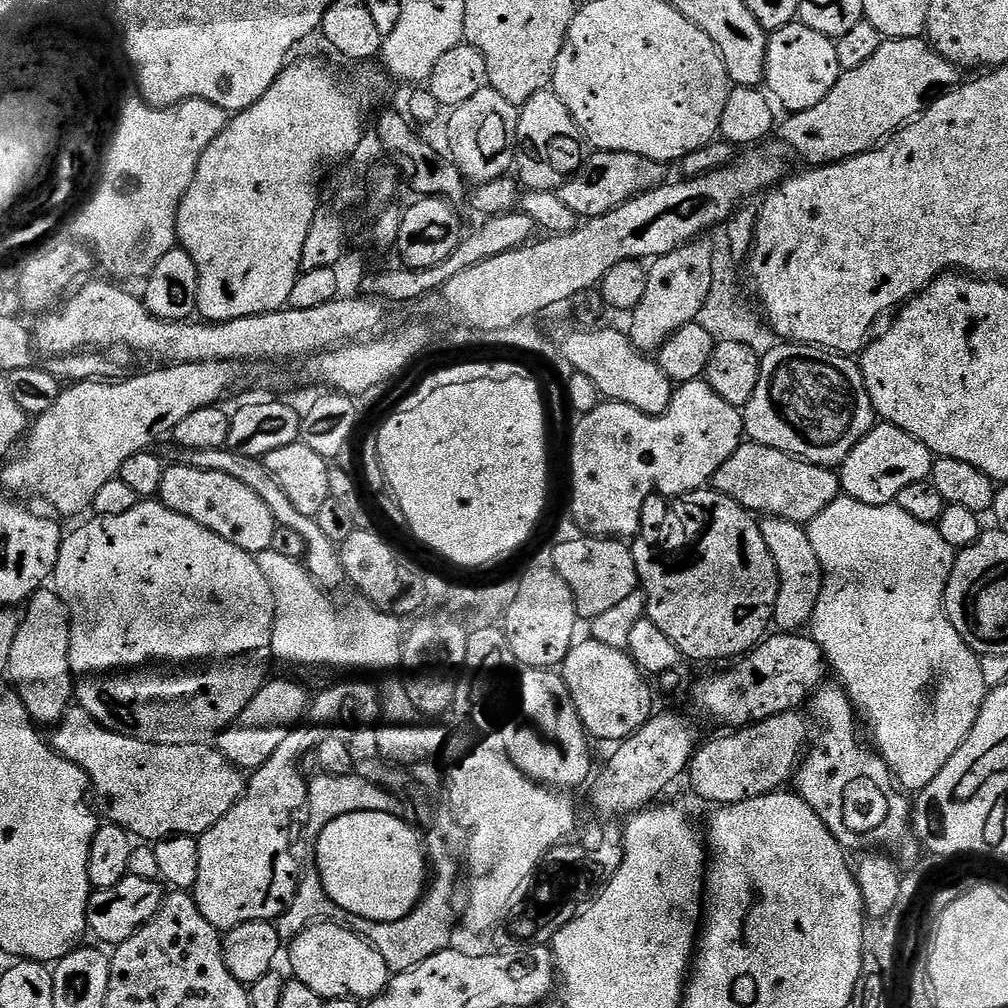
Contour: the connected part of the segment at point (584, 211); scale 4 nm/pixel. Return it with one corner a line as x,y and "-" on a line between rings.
593,151
581,164
580,169
558,190
562,202
574,210
577,218
593,220
602,214
610,214
618,206
628,203
635,196
659,188
669,179
669,165
662,160
642,158
629,152

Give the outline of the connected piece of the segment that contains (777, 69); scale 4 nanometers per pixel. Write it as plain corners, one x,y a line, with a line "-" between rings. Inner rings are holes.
793,22
769,35
764,84
771,99
779,107
781,104
785,113
801,112
810,110
810,106
818,106
818,102
822,102
822,98
834,90
834,82
838,82
841,71
836,42
826,34
818,34
818,30
810,30
810,26

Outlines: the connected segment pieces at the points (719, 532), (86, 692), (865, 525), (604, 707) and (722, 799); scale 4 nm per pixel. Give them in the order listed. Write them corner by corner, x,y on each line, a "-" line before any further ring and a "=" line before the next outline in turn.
701,490
699,492
686,492
682,496
675,498
669,498
667,496
651,496
651,498
644,503
642,506
642,518
640,519
640,531
636,533
634,539
631,541
630,547
632,549
632,557
636,563
636,573
640,579
639,587
642,589
644,594
644,602
646,605
646,616
647,619
654,622
654,626
658,626
658,630
662,630
662,634
666,634
666,638
670,638
670,642
674,642
674,646
678,646
681,657
685,661
688,660
728,660
731,661
733,658
743,657
745,654
752,651
761,640
765,639
766,633
769,631
770,625
774,620
774,613
776,611
776,599
778,598
778,570
774,566
774,558
770,554
770,550
766,546
766,538
762,538
762,530
758,523
757,517
752,512
743,508
738,502
731,500
724,493
717,492
715,490
=
156,498
141,499
140,503
134,506
134,510
128,511
127,514
118,514
115,518
93,515
91,519
86,521
81,528
74,529
69,536
67,533
61,539
60,553
58,554
58,562
54,573
54,590
60,595
62,602
68,608
68,613
70,613
70,650
68,651
68,657
70,658
70,670
74,681
74,696
78,701
79,707
88,711
102,726
127,736
133,736
139,740
149,740
152,744
198,744
211,741
219,736
228,725
234,723
238,718
238,714
242,714
242,710
246,710
246,706
252,701
254,694
258,694
258,690
270,676
268,663
273,663
274,660
272,654
274,594
270,590
270,582
266,578
266,574
262,574
262,570
258,570
258,562
253,553
246,550
238,550
238,546
234,546
234,542
226,542
226,538
218,538
218,534
214,534
214,530
206,530
206,526
198,526
198,522
194,522
194,518
186,518
186,514
174,514
174,510
170,510
=
839,495
837,499
826,508
822,510
817,517
810,521
806,525
808,529
808,537
810,542
814,545
814,554
818,554
818,562
820,563
820,569
824,575
824,581
822,582
822,590
818,594
818,606
814,606
814,614
812,615
812,623
810,625
810,635
814,642
818,642
818,646
824,652
826,657
826,664
829,669
832,668
837,672
838,683
841,688
844,689
844,693
852,699
852,707
856,709
859,719
868,723
868,728
872,731
872,741
870,741
871,747
875,751
880,753
880,756
886,762
886,766
892,772
892,779
905,793
918,794
926,786
930,786
930,782
934,782
934,778
938,778
938,770
942,770
942,766
946,766
946,762
950,762
950,758
954,758
954,754
958,754
960,747
968,741
968,735
970,730
974,730
974,722
978,722
978,714
982,710
982,702
988,697
989,689
986,686
986,678
982,678
982,666
980,665
980,657
976,655
976,651
967,644
962,638
962,634
958,634
958,630
954,630
954,626
950,622
950,618
946,614
944,609
944,591
948,585
948,579
950,574
954,570
954,562
956,561
957,549
950,546
950,542
946,542
946,538
942,538
942,534
938,534
936,525
927,524
926,522
918,522
918,518
914,518
914,514
906,514
906,510
902,510
896,503
891,504
867,504
866,502
858,502
854,498
=
591,638
582,640
573,643
562,665
570,698
574,698
578,718
589,737
619,742
632,736
654,714
652,692
647,684
649,681
627,651
602,646
602,642
=
799,711
783,712
747,726
737,727
729,736
720,736
709,744
701,743
692,754
686,780
712,806
737,804
750,798
762,798
781,791
793,779
800,761
809,747
807,715

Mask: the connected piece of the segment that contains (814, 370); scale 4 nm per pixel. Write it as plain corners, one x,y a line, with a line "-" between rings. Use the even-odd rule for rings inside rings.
780,342
776,349
763,353
754,398
742,410
744,434
749,441
774,447
811,464
839,465
874,427
870,394
864,385
860,365
851,355
841,354
814,344

